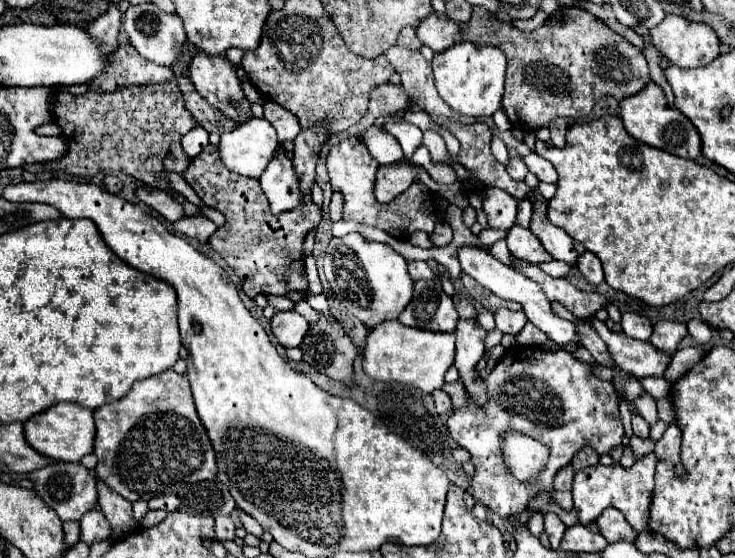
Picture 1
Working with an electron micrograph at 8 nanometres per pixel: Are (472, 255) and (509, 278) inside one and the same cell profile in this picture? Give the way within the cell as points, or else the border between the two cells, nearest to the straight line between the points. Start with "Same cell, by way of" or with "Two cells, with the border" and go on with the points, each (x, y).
Same cell, by way of (489, 273)

